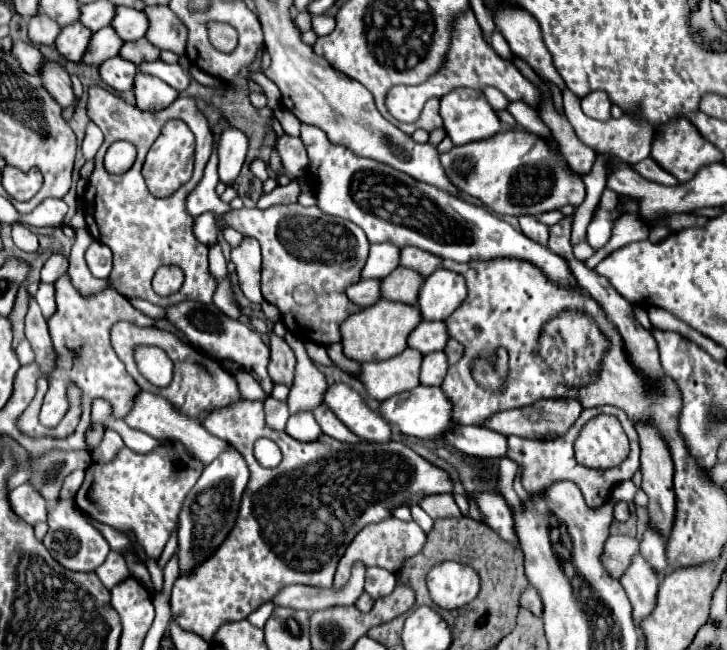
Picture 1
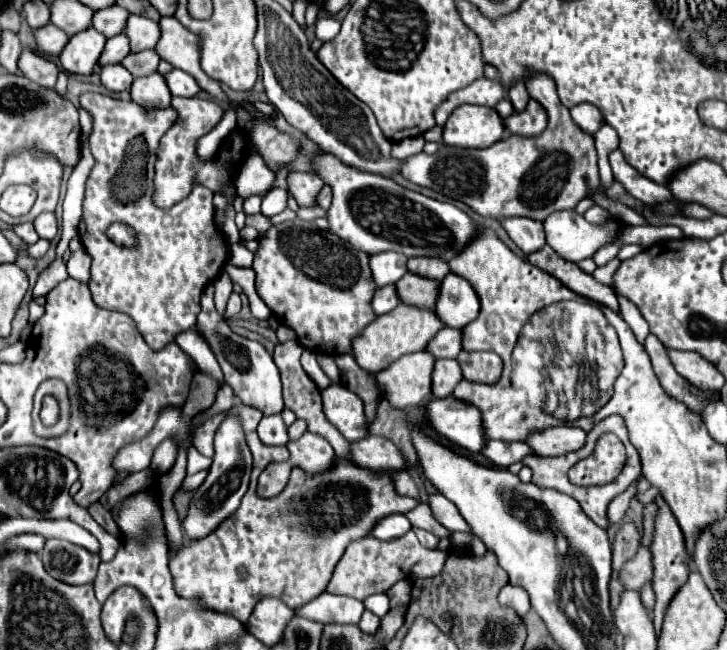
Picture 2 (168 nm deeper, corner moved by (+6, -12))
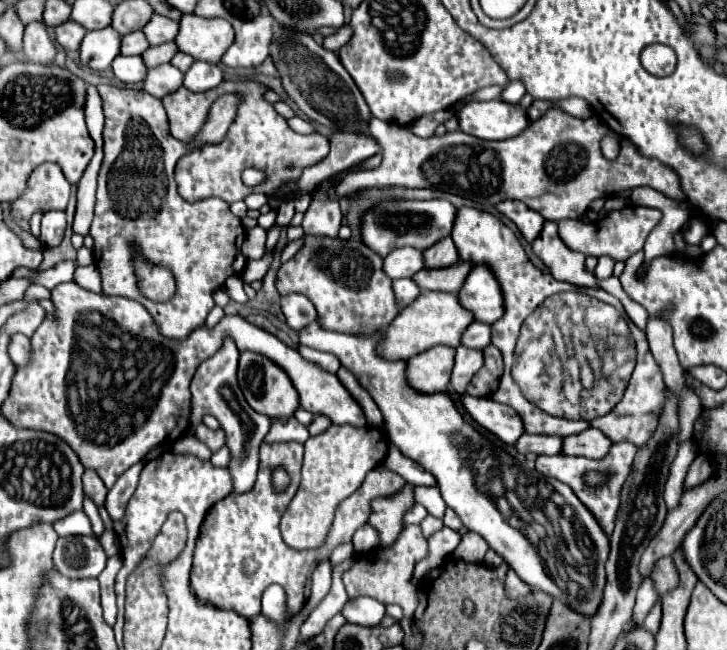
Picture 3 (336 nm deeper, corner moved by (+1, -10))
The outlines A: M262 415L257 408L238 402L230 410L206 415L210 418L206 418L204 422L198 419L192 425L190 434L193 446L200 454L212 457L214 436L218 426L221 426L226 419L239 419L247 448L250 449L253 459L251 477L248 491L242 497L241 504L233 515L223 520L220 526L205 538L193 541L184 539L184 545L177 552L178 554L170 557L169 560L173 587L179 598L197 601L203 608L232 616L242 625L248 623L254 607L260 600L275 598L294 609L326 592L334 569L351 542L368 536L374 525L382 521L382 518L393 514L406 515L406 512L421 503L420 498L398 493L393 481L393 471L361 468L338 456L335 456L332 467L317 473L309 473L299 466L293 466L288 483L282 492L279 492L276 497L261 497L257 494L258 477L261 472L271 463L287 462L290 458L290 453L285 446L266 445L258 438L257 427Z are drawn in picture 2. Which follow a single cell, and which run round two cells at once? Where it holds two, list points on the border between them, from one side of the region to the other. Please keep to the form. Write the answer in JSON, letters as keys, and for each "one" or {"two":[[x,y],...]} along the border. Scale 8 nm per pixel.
{"A":"one"}

